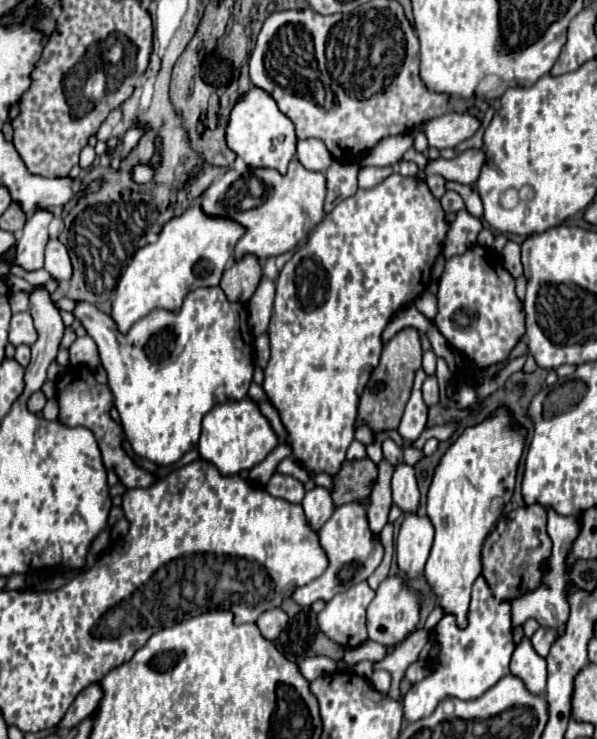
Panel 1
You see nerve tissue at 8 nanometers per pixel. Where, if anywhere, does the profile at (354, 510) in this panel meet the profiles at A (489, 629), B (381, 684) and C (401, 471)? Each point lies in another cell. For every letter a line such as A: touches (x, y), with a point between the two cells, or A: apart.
A: apart
B: apart
C: apart

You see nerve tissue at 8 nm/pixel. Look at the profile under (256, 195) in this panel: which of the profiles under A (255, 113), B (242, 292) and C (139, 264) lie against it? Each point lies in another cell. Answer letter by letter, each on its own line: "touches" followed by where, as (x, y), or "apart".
A: touches (271, 167)
B: touches (249, 253)
C: touches (226, 218)

